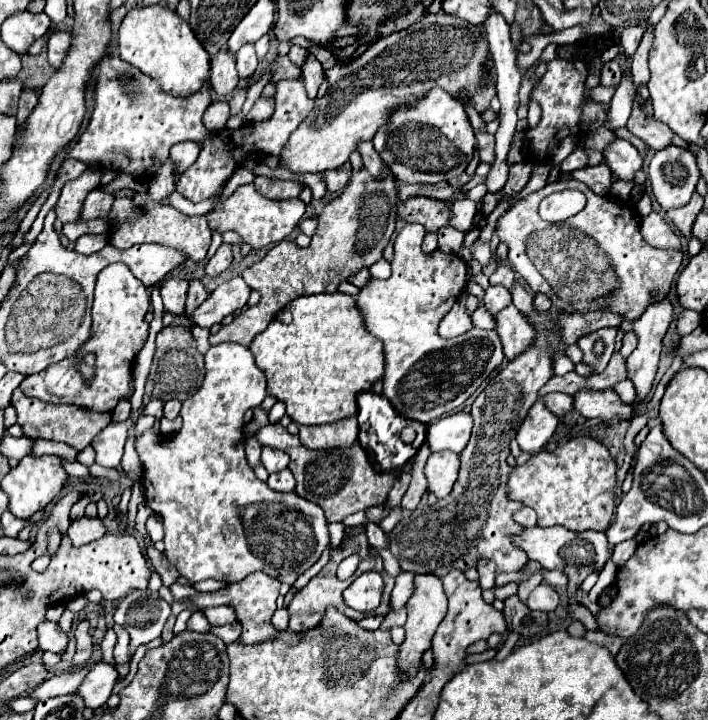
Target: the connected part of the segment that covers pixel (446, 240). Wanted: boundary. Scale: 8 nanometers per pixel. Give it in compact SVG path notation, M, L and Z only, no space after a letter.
M452 226L438 230L438 248L442 252L458 252L462 246L462 240L464 240L464 232L460 232Z

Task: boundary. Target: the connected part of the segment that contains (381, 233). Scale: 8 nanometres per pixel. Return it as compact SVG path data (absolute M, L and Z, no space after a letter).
M366 170L352 172L344 192L332 198L318 216L318 232L312 236L310 246L299 248L295 242L282 240L272 250L268 250L268 254L258 264L244 270L246 284L252 290L258 290L262 298L254 308L246 308L230 324L222 326L220 332L210 334L210 344L228 340L250 344L260 332L266 330L276 314L298 296L336 292L340 282L378 262L394 232L396 192L398 188L394 180L374 180L374 176L370 176Z

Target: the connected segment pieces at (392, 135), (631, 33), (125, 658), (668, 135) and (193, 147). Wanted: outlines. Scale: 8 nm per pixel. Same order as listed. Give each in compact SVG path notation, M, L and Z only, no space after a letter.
M434 88L424 100L420 100L414 108L398 110L386 124L380 128L372 140L376 152L390 164L390 170L398 176L398 180L406 184L436 184L442 180L452 180L466 170L474 156L476 138L466 116L464 104L454 100L448 92Z
M630 26L630 28L622 30L622 34L620 34L620 50L624 54L632 56L636 52L640 40L642 40L642 26Z
M114 624L114 632L118 634L118 642L116 642L116 646L114 646L114 662L116 662L116 666L118 664L126 664L126 662L130 662L130 636L128 636L128 632L122 628L122 626L118 626L118 624Z
M636 98L634 108L632 108L632 116L630 116L628 124L626 124L628 130L634 132L638 138L642 138L654 150L668 146L672 142L672 138L674 138L674 132L666 124L662 124L662 122L658 122L654 118L648 120L646 116L642 116L642 112L638 112L638 100L640 98Z
M180 142L180 144L174 144L170 148L170 160L176 164L176 176L180 176L186 168L190 168L196 158L198 158L198 144L196 142Z

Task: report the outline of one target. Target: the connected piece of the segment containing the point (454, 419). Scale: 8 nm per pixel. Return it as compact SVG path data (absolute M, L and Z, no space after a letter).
M456 412L452 416L440 418L428 426L426 432L426 444L430 446L430 452L444 452L452 450L460 454L470 438L472 420L468 412Z

